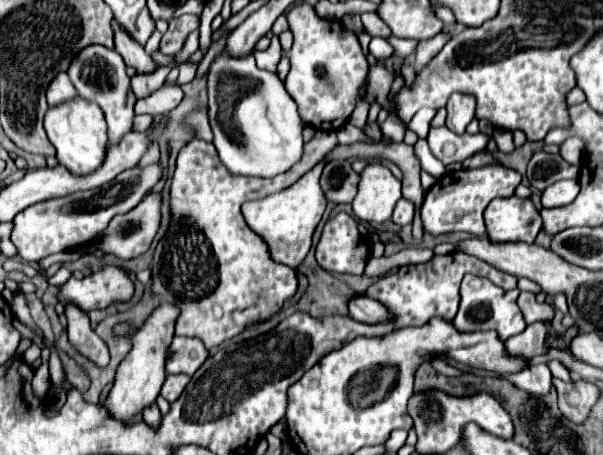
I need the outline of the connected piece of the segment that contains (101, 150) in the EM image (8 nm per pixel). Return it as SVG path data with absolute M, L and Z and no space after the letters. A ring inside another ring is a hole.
M72 100L66 104L60 104L56 108L50 108L44 118L44 128L50 138L50 142L56 148L56 160L60 166L70 170L74 176L88 176L96 172L106 160L108 152L108 134L106 134L106 120L94 102L88 100Z

